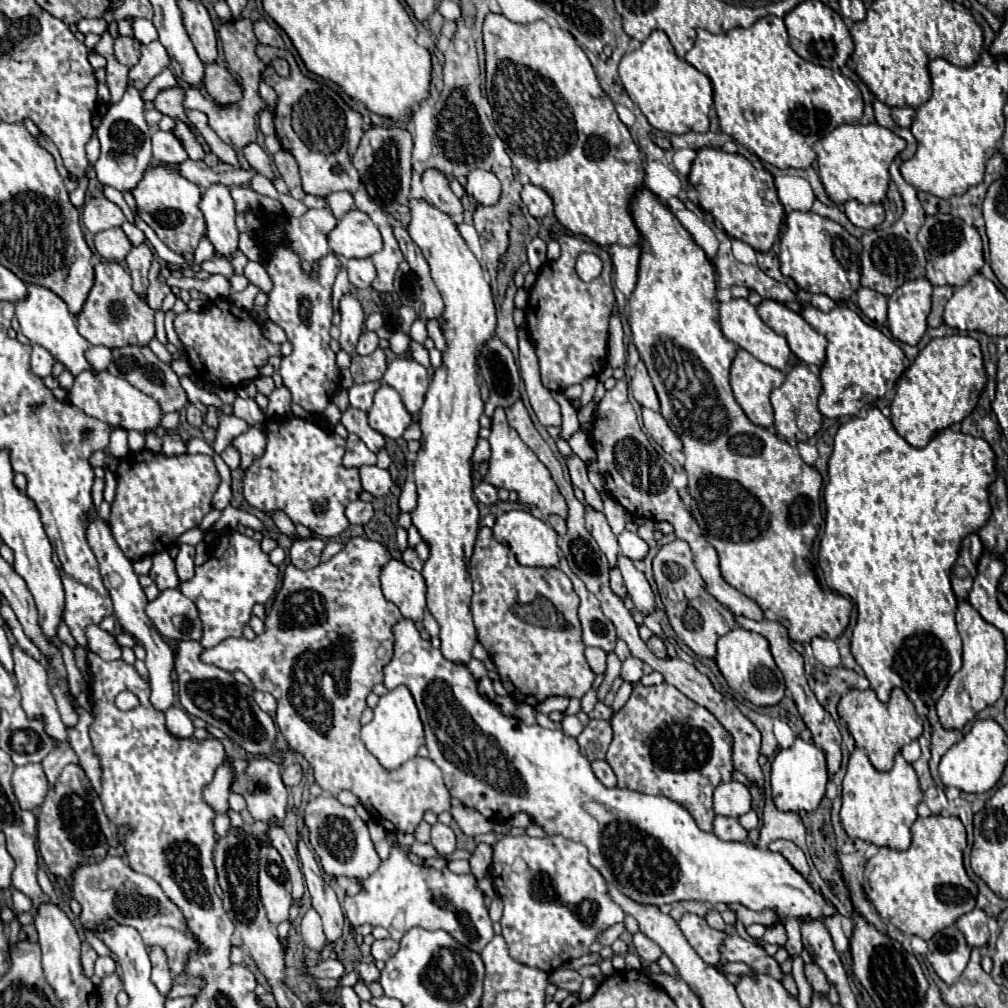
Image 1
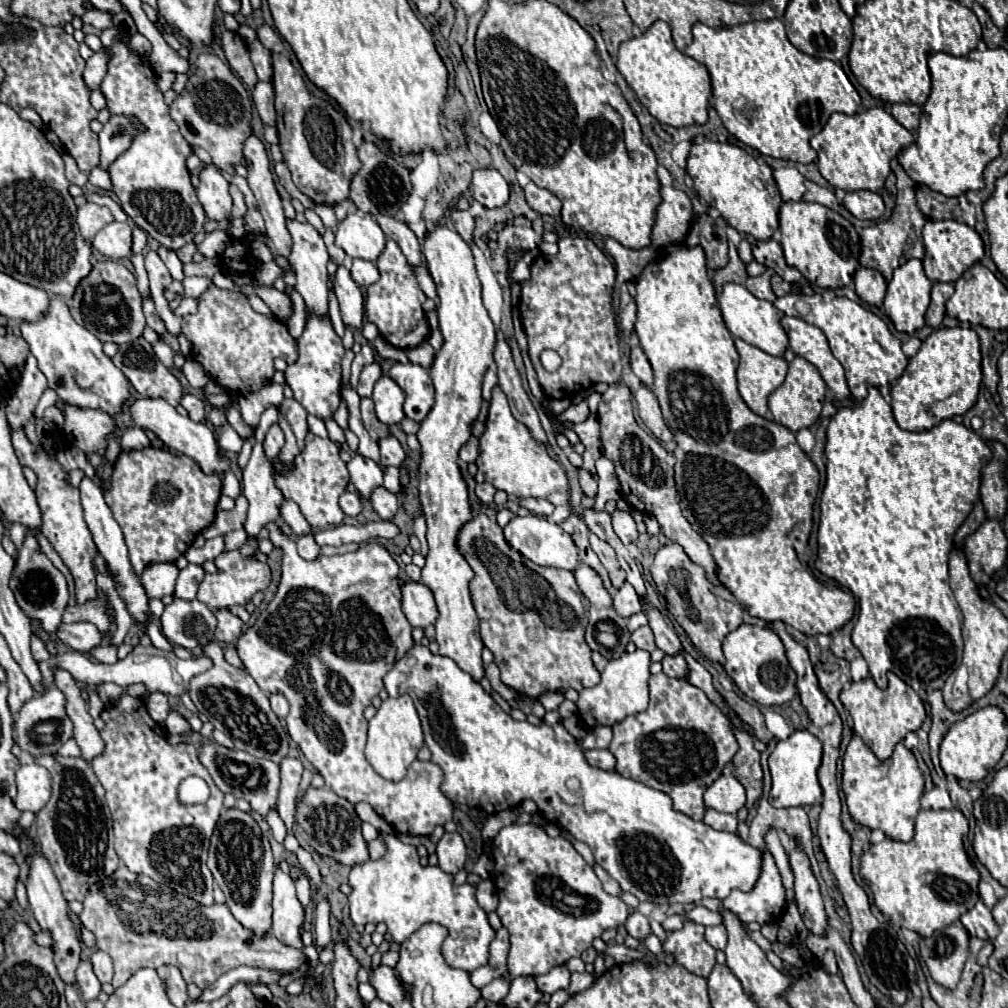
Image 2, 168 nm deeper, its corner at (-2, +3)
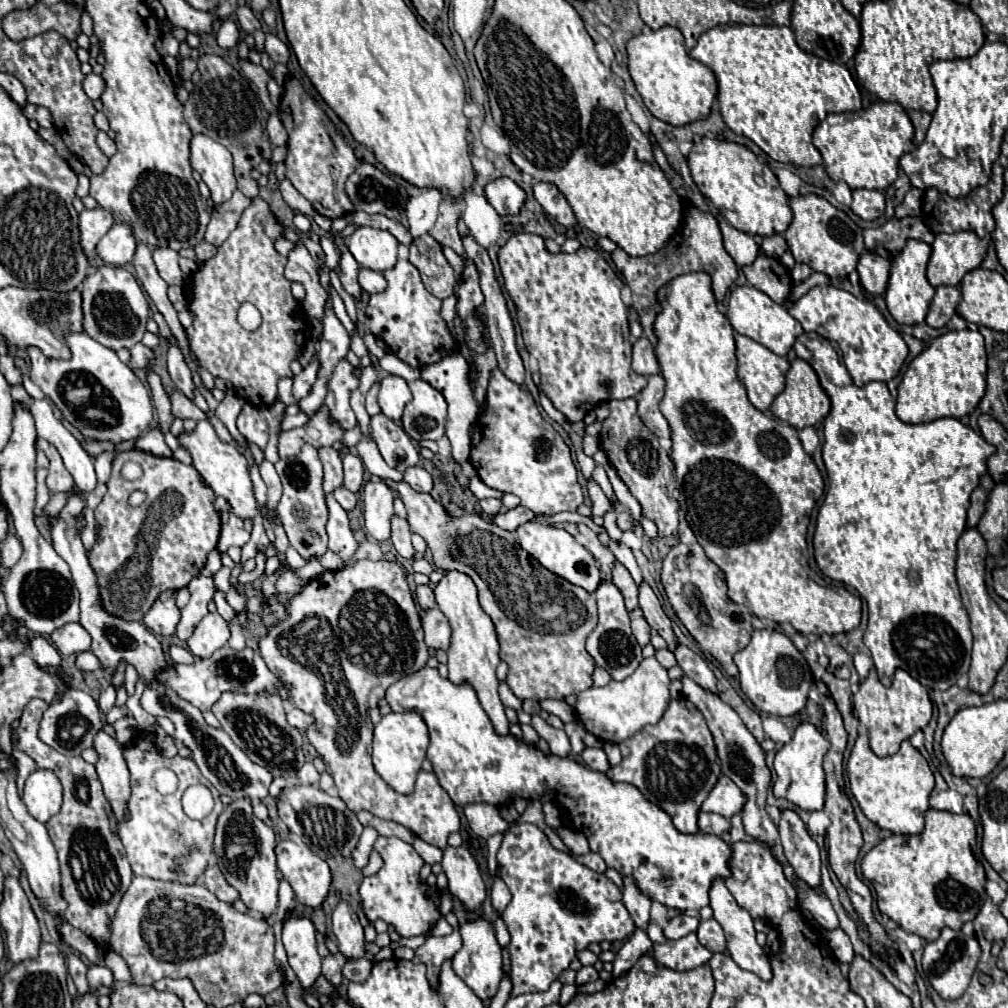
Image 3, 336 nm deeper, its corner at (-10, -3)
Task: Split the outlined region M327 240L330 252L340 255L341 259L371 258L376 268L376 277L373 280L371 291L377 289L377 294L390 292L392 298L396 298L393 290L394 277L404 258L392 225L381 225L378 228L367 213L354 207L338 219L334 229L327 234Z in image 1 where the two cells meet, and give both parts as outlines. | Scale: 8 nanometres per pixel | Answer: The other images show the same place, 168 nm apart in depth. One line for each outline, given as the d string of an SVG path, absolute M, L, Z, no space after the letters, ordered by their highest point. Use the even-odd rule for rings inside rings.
M356 207L338 219L334 229L327 234L327 240L330 252L340 255L341 259L370 258L383 247L383 239L377 225L371 221L367 213L359 211Z
M389 224L381 225L378 229L383 239L383 247L381 251L370 257L376 268L376 277L373 280L371 291L377 289L377 294L390 292L394 299L396 298L393 290L394 277L404 258L394 235L394 227Z

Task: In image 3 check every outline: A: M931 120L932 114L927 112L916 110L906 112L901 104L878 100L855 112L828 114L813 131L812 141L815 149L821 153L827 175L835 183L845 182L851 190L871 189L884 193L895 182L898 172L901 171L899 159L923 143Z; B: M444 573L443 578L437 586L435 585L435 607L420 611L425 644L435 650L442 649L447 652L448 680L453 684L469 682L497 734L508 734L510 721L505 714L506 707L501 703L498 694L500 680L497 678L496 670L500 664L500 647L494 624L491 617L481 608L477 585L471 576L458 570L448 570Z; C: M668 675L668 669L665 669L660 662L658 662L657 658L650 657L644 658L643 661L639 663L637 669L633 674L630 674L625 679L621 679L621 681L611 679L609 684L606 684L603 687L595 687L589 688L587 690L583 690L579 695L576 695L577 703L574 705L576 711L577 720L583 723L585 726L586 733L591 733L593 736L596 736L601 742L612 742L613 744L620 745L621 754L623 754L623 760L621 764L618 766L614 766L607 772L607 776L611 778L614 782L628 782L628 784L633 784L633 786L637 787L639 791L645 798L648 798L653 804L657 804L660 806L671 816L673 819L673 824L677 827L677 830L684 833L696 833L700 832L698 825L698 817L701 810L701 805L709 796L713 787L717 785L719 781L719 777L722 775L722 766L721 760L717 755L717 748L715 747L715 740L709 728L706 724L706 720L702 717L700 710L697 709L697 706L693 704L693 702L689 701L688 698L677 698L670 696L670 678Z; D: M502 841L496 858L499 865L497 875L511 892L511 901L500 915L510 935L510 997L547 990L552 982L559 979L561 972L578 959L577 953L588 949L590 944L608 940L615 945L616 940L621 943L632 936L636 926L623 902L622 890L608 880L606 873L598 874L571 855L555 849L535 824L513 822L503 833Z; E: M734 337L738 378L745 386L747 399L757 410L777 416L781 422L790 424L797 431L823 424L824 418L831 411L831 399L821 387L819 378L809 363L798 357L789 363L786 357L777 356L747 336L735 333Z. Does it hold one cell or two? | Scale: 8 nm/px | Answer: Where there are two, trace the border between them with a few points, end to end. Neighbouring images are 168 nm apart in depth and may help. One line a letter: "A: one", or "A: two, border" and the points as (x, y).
A: two, border (908, 112), (908, 117), (913, 126), (913, 142), (916, 146)
B: two, border (436, 604), (448, 621), (451, 630), (447, 650)
C: two, border (672, 697), (657, 721), (644, 725), (625, 738), (620, 744)
D: one
E: two, border (791, 363), (786, 372), (784, 388), (770, 404), (769, 413)

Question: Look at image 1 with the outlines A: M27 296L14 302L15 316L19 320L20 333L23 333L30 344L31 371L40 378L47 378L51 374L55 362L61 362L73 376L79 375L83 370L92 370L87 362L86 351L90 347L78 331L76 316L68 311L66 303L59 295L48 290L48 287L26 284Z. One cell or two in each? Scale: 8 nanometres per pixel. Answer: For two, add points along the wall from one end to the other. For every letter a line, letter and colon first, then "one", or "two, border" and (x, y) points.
A: two, border (32, 344), (36, 343), (42, 346), (55, 361)

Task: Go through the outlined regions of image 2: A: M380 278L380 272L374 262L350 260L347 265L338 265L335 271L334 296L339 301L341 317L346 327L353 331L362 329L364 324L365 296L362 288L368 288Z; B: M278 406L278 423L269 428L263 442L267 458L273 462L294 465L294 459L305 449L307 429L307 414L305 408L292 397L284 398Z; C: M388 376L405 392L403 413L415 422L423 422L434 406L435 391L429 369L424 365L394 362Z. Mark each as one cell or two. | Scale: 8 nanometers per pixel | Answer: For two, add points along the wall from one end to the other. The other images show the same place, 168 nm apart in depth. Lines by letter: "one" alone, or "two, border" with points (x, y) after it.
A: two, border (348, 265), (352, 279), (361, 289)
B: two, border (278, 422), (283, 432), (284, 444), (277, 452), (273, 459), (274, 461)
C: one

